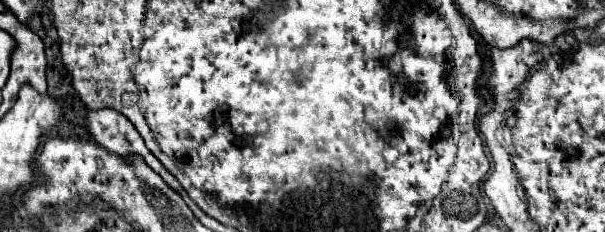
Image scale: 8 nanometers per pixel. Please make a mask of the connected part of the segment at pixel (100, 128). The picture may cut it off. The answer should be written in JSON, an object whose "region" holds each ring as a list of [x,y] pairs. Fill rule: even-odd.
{"region":[[[114,109],[88,111],[88,131],[98,145],[106,147],[112,153],[142,155],[144,161],[162,177],[164,165],[144,145],[136,127],[126,117],[122,117],[118,111]]]}

